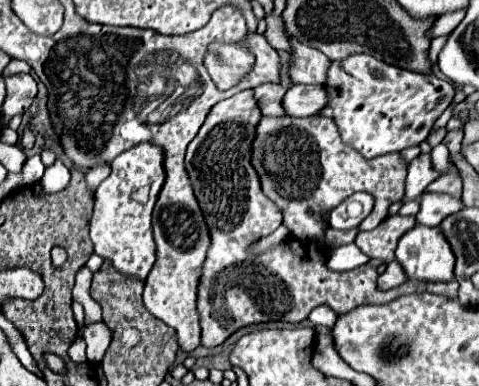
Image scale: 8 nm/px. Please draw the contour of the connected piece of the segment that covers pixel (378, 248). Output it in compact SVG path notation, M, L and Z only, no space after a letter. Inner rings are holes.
M389 216L371 232L359 232L355 244L371 258L379 258L385 264L395 260L395 248L399 238L417 226L415 216Z

